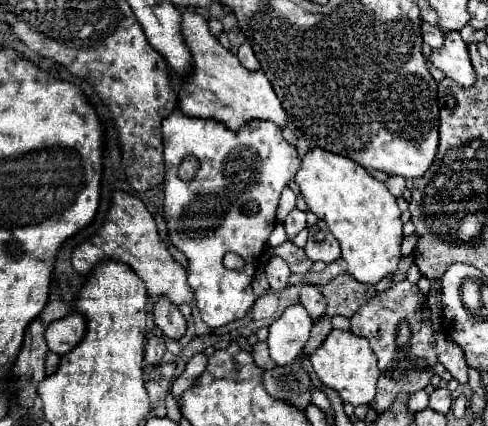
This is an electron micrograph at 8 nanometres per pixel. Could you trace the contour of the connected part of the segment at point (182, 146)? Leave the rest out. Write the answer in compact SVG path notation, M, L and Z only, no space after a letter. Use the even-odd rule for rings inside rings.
M174 109L162 121L162 141L164 141L164 165L166 165L164 219L168 227L168 239L178 251L182 251L188 257L190 261L188 283L194 289L200 317L208 327L216 329L230 321L242 319L256 301L252 283L260 255L276 225L276 207L280 201L280 193L288 185L288 181L296 175L300 159L296 149L284 141L280 127L276 127L270 121L258 119L250 122L248 131L233 132L228 131L216 120L190 117L184 115L180 109ZM186 155L196 157L200 163L192 181L182 181L176 175ZM228 251L238 253L246 261L244 269L240 271L224 269L222 259Z

